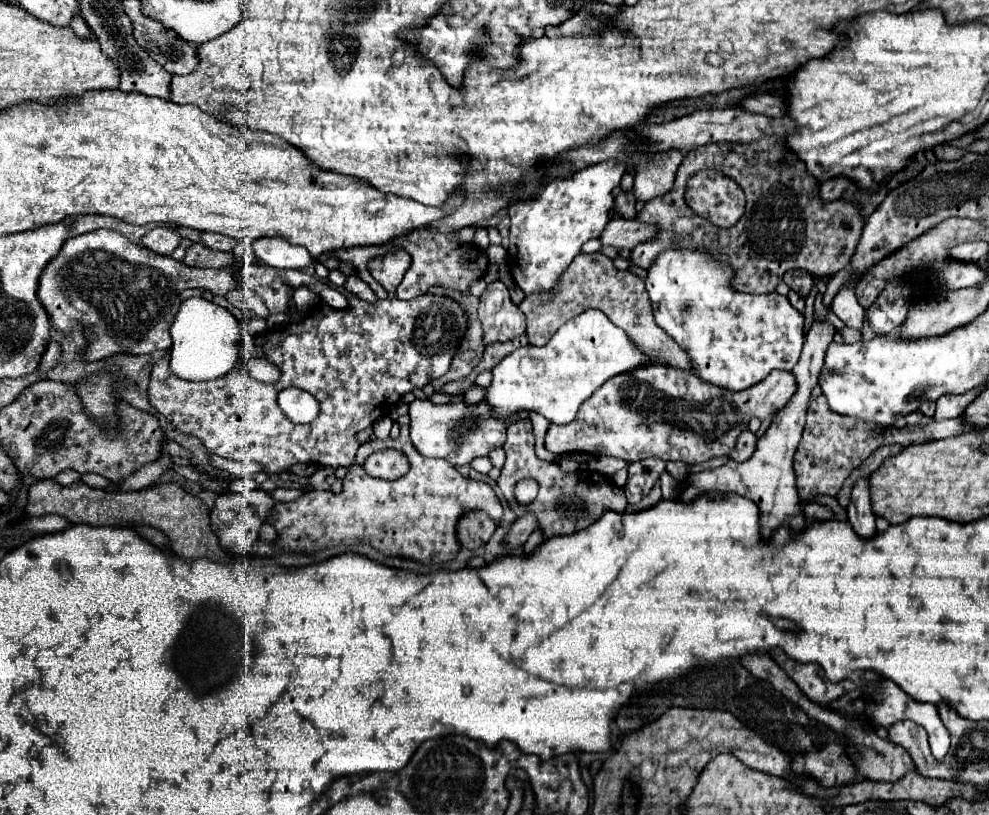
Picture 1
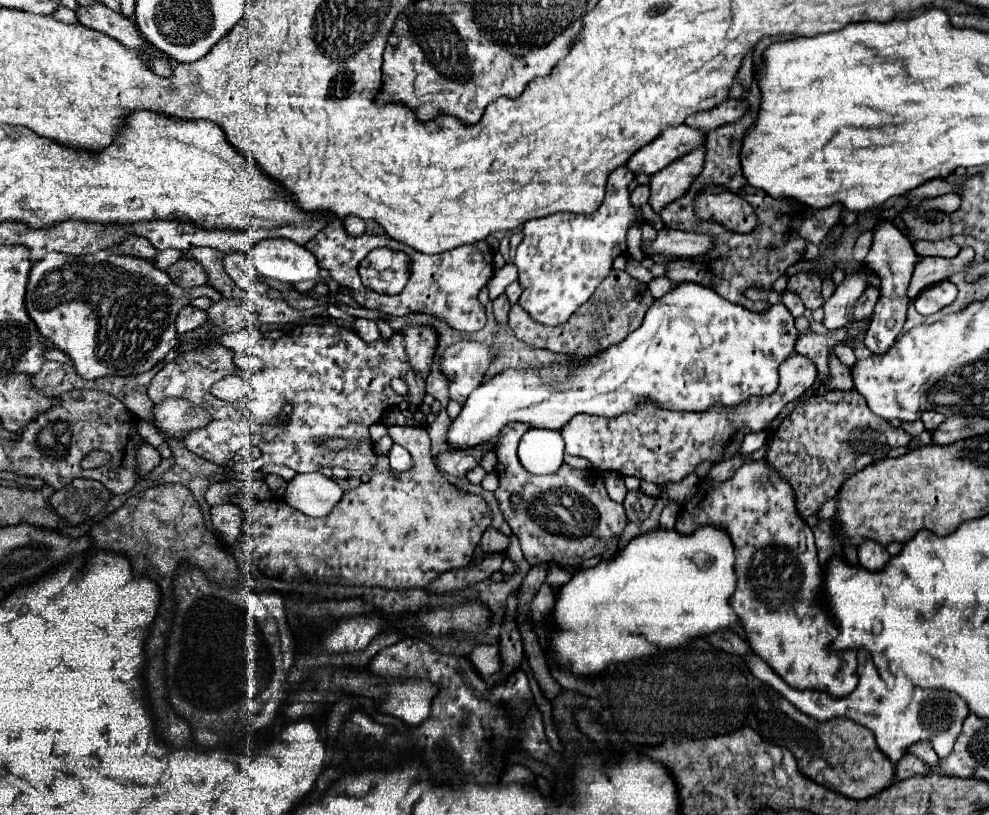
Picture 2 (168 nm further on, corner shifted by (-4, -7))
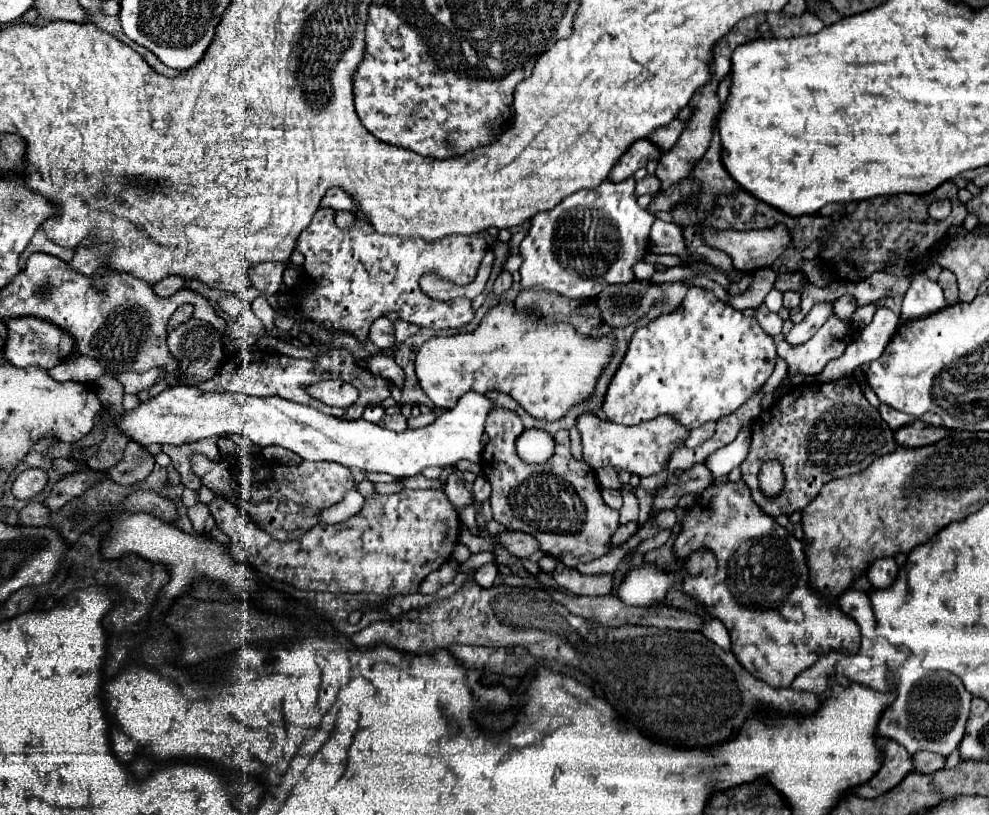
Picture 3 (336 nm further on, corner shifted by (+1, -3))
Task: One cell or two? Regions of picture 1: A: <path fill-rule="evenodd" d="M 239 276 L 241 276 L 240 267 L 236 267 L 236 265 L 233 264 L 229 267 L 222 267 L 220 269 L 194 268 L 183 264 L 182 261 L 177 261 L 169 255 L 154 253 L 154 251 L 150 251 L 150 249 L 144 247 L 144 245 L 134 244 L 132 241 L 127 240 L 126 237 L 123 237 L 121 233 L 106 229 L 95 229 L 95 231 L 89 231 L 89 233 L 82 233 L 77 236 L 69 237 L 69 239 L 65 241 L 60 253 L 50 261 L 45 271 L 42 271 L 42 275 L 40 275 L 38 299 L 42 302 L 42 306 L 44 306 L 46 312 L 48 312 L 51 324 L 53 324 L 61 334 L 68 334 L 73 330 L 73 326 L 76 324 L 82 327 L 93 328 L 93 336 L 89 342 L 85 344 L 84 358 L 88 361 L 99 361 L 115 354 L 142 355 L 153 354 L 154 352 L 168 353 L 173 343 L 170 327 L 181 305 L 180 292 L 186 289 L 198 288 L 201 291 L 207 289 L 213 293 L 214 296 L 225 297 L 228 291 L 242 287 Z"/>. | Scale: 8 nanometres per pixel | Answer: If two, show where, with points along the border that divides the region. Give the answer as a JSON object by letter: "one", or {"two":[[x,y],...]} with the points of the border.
{"A":"one"}

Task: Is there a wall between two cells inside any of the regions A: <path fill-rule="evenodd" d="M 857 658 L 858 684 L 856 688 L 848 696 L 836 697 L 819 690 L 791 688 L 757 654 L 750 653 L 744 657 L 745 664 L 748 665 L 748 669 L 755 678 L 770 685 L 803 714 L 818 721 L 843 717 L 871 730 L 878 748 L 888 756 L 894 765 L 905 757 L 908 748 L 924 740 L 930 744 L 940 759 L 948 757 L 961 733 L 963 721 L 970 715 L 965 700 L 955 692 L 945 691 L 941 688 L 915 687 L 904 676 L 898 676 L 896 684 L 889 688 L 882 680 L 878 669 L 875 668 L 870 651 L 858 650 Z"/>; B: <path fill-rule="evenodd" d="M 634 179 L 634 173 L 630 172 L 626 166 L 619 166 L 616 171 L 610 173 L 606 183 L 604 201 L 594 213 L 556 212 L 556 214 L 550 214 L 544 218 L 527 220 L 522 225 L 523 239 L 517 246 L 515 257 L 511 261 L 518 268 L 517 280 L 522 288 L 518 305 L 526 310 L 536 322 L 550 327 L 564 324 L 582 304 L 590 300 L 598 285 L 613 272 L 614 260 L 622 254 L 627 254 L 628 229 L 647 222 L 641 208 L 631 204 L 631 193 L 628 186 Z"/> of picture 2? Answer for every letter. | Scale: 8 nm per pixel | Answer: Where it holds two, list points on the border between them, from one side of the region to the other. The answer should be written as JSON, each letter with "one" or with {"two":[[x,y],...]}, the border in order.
{"A":"one","B":"one"}

